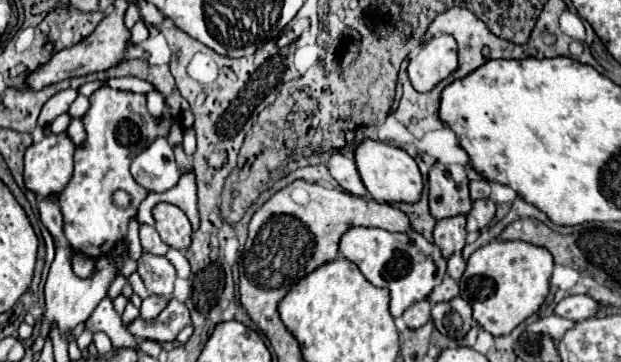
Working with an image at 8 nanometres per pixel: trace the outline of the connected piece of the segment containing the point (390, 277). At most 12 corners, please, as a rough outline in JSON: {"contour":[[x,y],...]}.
{"contour":[[351,228],[341,256],[391,292],[391,314],[427,300],[445,258],[419,232]]}

